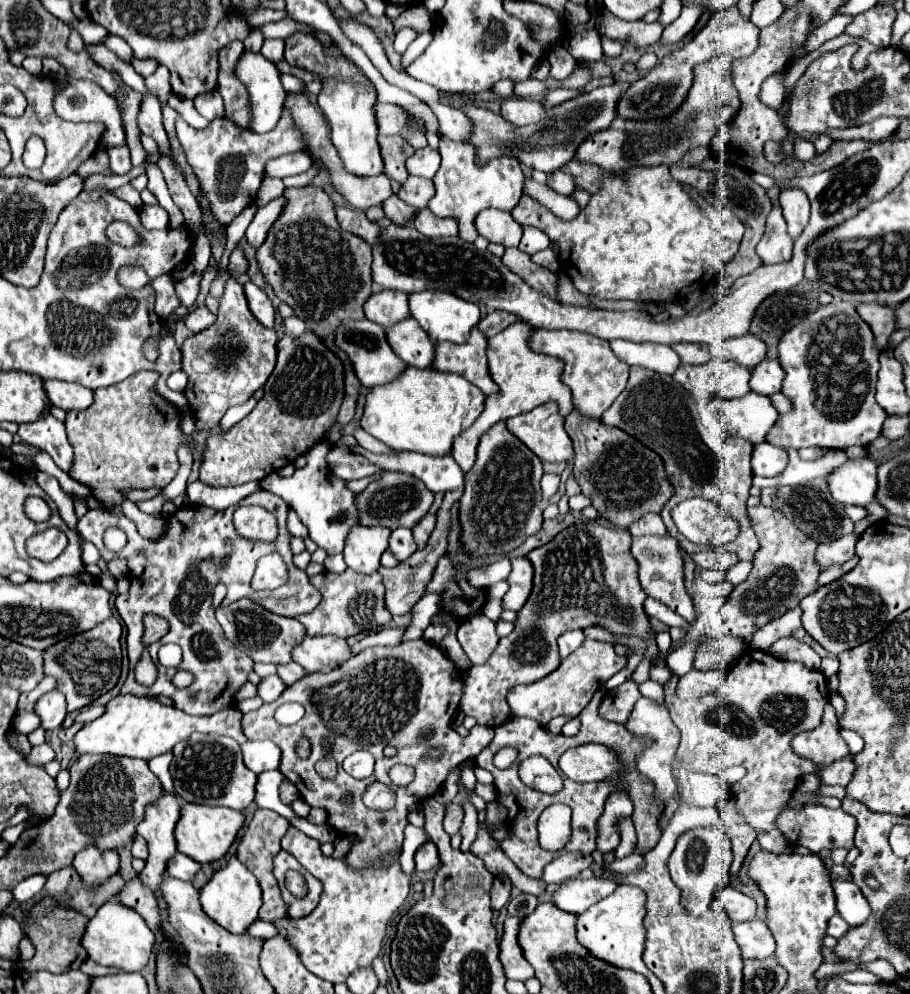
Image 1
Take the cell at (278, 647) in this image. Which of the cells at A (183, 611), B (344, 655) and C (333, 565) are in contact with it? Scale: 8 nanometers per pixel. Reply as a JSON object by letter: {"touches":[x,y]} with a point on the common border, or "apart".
{"A":{"touches":[258,604]},"B":{"touches":[295,646]},"C":"apart"}

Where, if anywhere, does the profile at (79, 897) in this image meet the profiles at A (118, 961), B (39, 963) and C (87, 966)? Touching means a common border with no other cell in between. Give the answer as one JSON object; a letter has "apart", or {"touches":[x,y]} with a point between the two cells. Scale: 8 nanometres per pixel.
{"A":{"touches":[102,905]},"B":{"touches":[68,907]},"C":"apart"}

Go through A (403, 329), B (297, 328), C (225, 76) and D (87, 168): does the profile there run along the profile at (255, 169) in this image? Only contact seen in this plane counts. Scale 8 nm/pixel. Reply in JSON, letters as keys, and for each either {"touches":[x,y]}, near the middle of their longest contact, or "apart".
{"A":"apart","B":"apart","C":{"touches":[236,121]},"D":"apart"}

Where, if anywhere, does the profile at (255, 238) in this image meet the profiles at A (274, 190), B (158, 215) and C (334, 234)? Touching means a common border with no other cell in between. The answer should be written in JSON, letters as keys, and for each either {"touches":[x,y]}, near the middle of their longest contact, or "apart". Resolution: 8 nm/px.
{"A":{"touches":[270,201]},"B":"apart","C":{"touches":[275,221]}}

